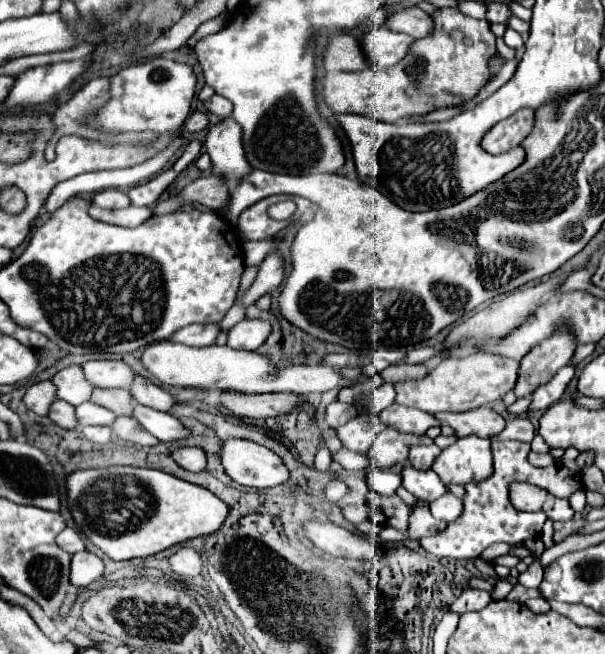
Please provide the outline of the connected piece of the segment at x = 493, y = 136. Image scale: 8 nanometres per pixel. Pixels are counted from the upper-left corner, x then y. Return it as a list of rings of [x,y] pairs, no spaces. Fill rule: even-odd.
[[[532,109],[516,111],[516,115],[510,115],[508,119],[500,121],[496,127],[488,129],[484,139],[480,141],[480,147],[490,153],[504,153],[512,147],[518,147],[520,141],[530,133],[534,121]]]

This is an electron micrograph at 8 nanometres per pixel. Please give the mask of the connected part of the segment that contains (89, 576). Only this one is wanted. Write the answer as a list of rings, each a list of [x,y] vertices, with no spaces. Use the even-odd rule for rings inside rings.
[[[80,551],[72,557],[72,573],[70,573],[72,585],[86,587],[98,577],[102,577],[102,573],[104,573],[104,561],[98,555],[90,551]]]

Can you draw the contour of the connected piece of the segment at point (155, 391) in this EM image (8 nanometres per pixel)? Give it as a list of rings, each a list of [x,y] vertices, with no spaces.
[[[136,375],[136,379],[132,381],[132,387],[130,387],[130,393],[134,395],[132,399],[136,403],[158,409],[158,411],[170,411],[174,405],[174,399],[170,393],[166,393],[162,387],[154,385],[152,381],[148,381],[142,375]]]

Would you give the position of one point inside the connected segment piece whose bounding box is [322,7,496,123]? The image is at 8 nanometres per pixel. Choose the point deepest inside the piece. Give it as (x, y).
(450, 66)

